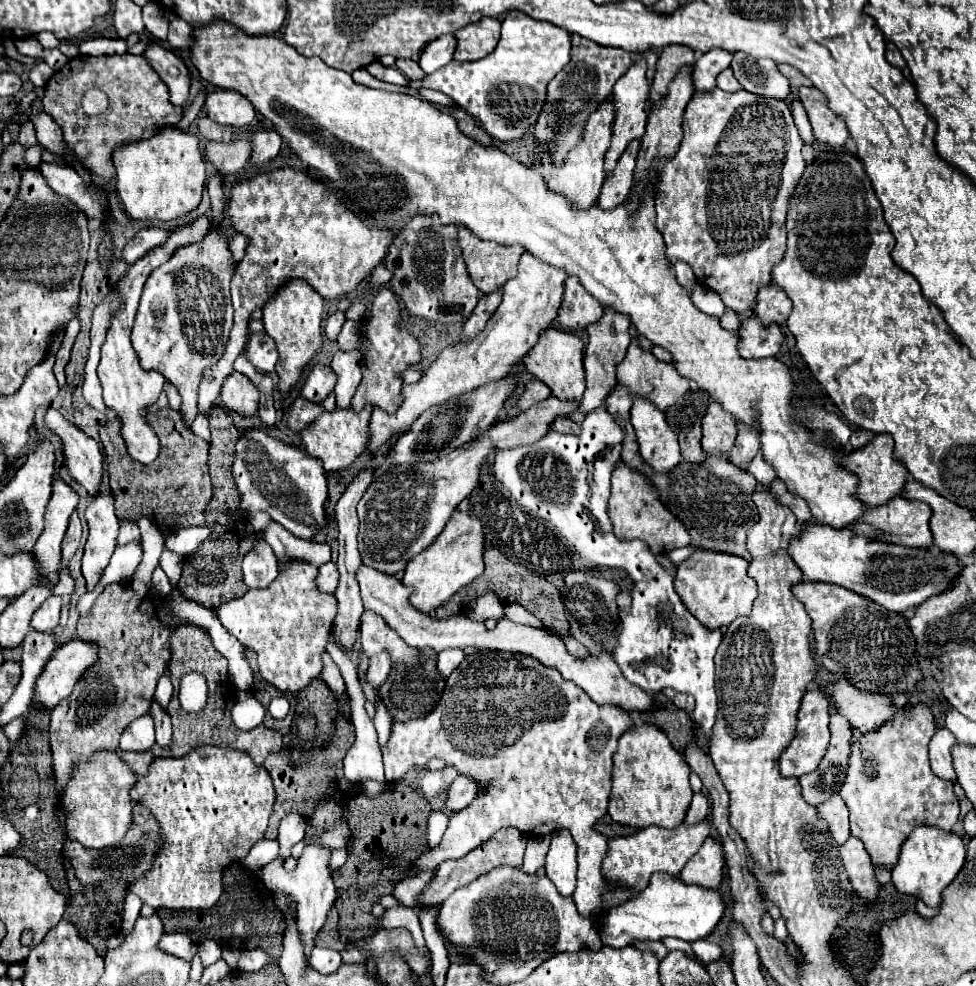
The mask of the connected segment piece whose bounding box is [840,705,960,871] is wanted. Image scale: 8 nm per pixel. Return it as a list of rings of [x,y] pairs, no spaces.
[[[914,705],[910,711],[900,711],[892,721],[884,723],[876,733],[866,733],[852,745],[848,779],[840,789],[840,797],[846,801],[850,811],[850,833],[858,837],[866,851],[872,857],[876,867],[884,867],[892,871],[896,867],[896,857],[900,853],[900,845],[908,839],[914,827],[920,823],[940,827],[942,831],[950,831],[958,821],[958,797],[952,791],[952,783],[936,777],[930,769],[928,761],[928,743],[936,733],[936,721],[926,705]]]

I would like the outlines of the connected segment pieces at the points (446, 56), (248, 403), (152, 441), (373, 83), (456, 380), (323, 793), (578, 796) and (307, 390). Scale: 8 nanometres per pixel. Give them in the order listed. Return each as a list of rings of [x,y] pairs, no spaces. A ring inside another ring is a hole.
[[[454,35],[438,37],[436,41],[432,41],[424,47],[418,65],[424,69],[424,73],[434,73],[434,71],[438,71],[440,67],[444,67],[452,61],[454,47],[456,47]]]
[[[232,373],[222,387],[222,405],[230,411],[236,411],[242,417],[252,417],[258,411],[258,399],[260,393],[258,389],[252,385],[252,381],[248,377],[244,377],[242,373]]]
[[[200,217],[196,219],[196,223],[188,225],[188,227],[178,227],[174,231],[170,231],[170,237],[168,241],[158,247],[158,249],[152,249],[146,257],[142,257],[140,261],[136,261],[130,269],[128,269],[128,275],[112,289],[112,291],[118,291],[122,295],[122,305],[120,309],[116,311],[114,319],[112,319],[112,327],[108,329],[108,335],[106,335],[106,343],[102,345],[102,359],[100,359],[100,365],[98,365],[98,377],[102,381],[102,389],[104,389],[104,403],[108,409],[112,409],[118,419],[120,419],[120,435],[124,437],[124,443],[126,443],[126,449],[130,453],[130,457],[142,465],[148,465],[152,463],[158,453],[160,453],[160,441],[158,441],[158,435],[154,433],[154,429],[150,427],[148,423],[148,409],[158,401],[160,393],[162,393],[162,387],[166,383],[166,379],[156,373],[156,371],[146,371],[140,367],[140,361],[136,357],[136,351],[132,349],[132,343],[130,343],[130,331],[132,331],[132,325],[134,325],[134,317],[136,317],[136,311],[138,311],[140,293],[142,293],[142,287],[148,279],[148,275],[160,267],[164,261],[170,259],[170,255],[182,247],[182,245],[188,245],[188,243],[196,243],[200,241],[206,231],[208,231],[208,219],[206,217]]]
[[[366,69],[354,71],[354,73],[352,73],[352,79],[354,79],[358,85],[368,85],[368,87],[376,87],[376,89],[390,92],[401,92],[401,86],[374,79]]]
[[[528,251],[522,253],[518,263],[518,275],[512,277],[504,287],[504,297],[492,319],[486,323],[484,333],[480,333],[474,341],[468,343],[456,343],[440,353],[440,357],[426,369],[422,379],[414,385],[402,387],[402,405],[396,413],[386,413],[382,409],[374,409],[370,419],[370,451],[376,451],[382,443],[386,443],[392,435],[404,433],[410,429],[410,425],[432,405],[446,403],[454,397],[460,397],[464,393],[470,393],[472,389],[498,381],[506,377],[512,371],[512,365],[520,363],[528,349],[536,345],[536,339],[540,339],[540,333],[554,327],[554,321],[558,317],[558,307],[562,303],[564,295],[564,281],[566,281],[564,269],[556,269],[540,259],[534,259]]]
[[[338,717],[336,719],[336,731],[334,731],[332,743],[328,747],[324,747],[324,749],[308,749],[308,751],[282,749],[282,751],[272,753],[272,755],[266,757],[264,769],[270,773],[270,777],[274,781],[274,789],[276,789],[274,813],[272,813],[270,825],[266,829],[266,839],[276,839],[278,823],[288,813],[298,813],[298,815],[302,815],[306,819],[306,817],[312,817],[314,805],[318,801],[326,799],[326,801],[336,801],[338,805],[346,805],[350,799],[354,799],[354,795],[360,793],[360,791],[354,793],[354,787],[352,787],[352,783],[348,783],[344,779],[344,769],[342,769],[344,755],[348,753],[352,743],[354,743],[354,725],[348,719]]]
[[[504,651],[468,655],[448,677],[438,707],[422,719],[412,719],[408,723],[394,721],[390,739],[386,747],[382,747],[386,779],[390,783],[402,779],[414,767],[424,767],[432,757],[442,757],[448,765],[456,767],[458,773],[470,775],[486,787],[468,809],[450,817],[442,841],[434,849],[420,855],[401,879],[436,869],[446,859],[464,857],[502,827],[516,827],[528,835],[534,831],[536,835],[548,835],[556,829],[568,829],[578,845],[578,885],[574,901],[582,917],[596,921],[604,907],[602,895],[606,879],[600,869],[608,853],[608,839],[594,831],[594,823],[604,817],[608,809],[612,789],[612,751],[616,751],[616,741],[632,725],[634,721],[630,713],[616,709],[614,705],[596,705],[572,681],[564,681],[556,669],[540,665],[534,657]]]
[[[314,365],[306,385],[302,387],[302,397],[312,401],[312,403],[322,403],[336,385],[336,373],[332,371],[330,365]]]

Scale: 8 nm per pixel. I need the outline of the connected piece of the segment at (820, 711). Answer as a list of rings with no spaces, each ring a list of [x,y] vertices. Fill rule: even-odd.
[[[810,687],[802,699],[800,711],[798,711],[798,725],[796,725],[796,737],[788,745],[788,749],[780,757],[780,775],[782,777],[802,777],[804,773],[812,773],[818,763],[822,761],[828,741],[830,741],[830,713],[828,713],[828,699],[818,687]]]

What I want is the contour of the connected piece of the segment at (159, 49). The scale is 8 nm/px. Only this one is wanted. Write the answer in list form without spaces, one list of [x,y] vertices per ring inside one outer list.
[[[154,41],[148,45],[144,57],[150,63],[150,67],[160,75],[160,79],[166,83],[172,105],[184,107],[190,91],[190,73],[184,61]]]

